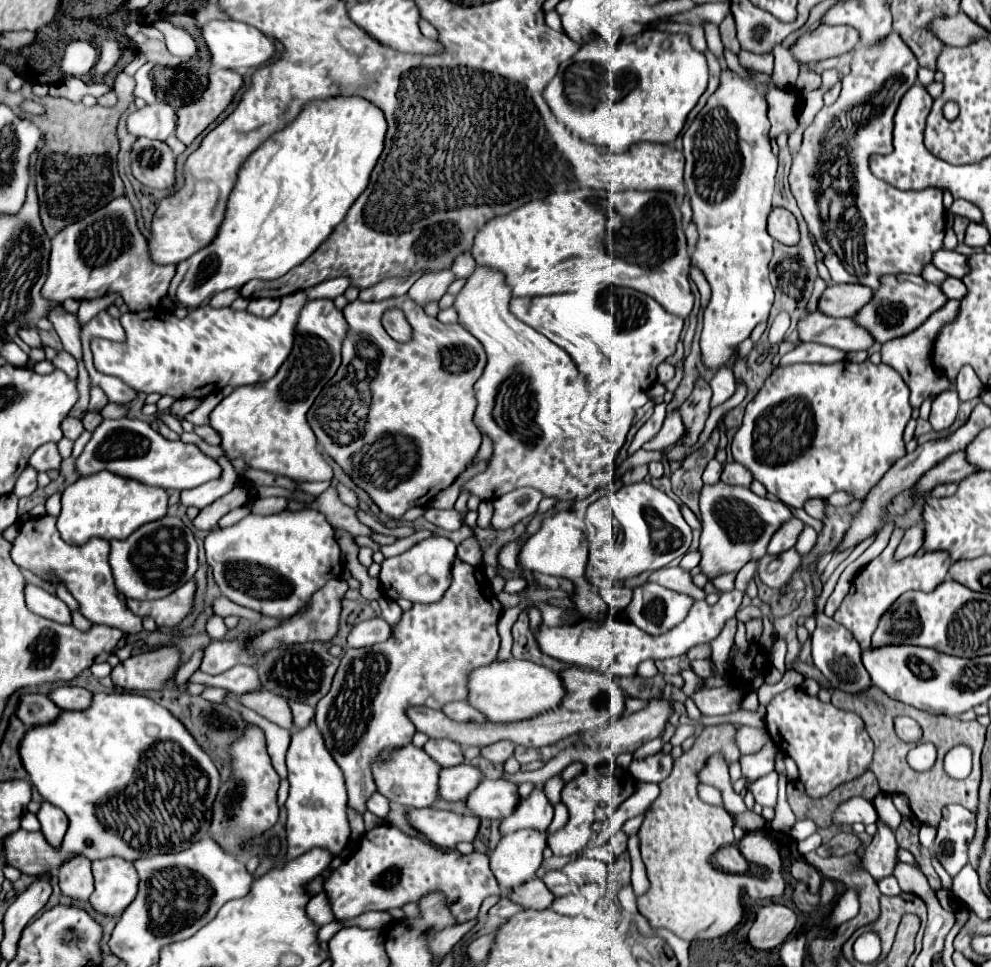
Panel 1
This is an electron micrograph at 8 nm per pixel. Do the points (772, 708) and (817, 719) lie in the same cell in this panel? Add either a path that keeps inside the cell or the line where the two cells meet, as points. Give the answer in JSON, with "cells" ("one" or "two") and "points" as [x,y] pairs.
{"cells":"one","points":[[805,713]]}

